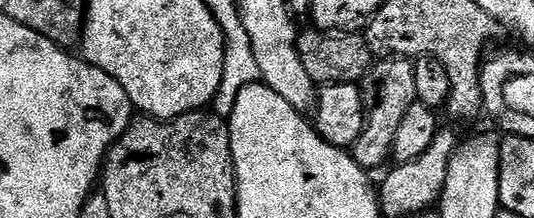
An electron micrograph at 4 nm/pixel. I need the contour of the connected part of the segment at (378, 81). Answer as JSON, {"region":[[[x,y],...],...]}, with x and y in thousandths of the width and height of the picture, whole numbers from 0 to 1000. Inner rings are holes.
{"region":[[[766,271],[708,275],[682,362],[680,440],[687,468],[684,578],[680,601],[672,601],[672,638],[665,638],[657,716],[674,775],[700,784],[699,775],[710,771],[719,739],[727,743],[734,725],[747,564],[755,564],[755,528],[762,528],[762,509],[770,509],[770,491],[783,459],[773,280]]]}

